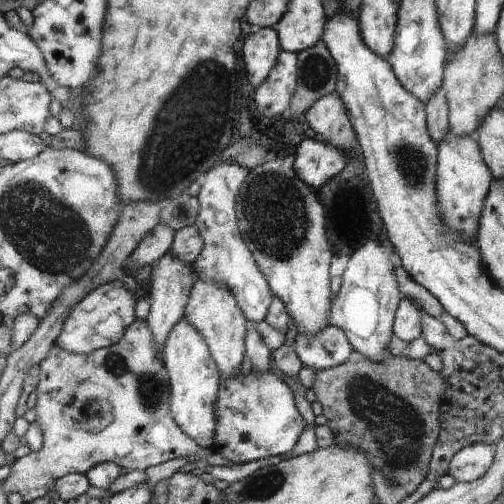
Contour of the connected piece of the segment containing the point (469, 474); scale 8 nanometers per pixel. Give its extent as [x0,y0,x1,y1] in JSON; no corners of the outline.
[448,442,494,483]

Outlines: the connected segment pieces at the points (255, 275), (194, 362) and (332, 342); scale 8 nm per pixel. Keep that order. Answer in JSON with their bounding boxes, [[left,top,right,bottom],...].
[[192,163,273,322],[165,318,221,449],[294,325,354,371]]

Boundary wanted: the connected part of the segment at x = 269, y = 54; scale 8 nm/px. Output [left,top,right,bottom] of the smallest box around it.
[242,28,281,89]

